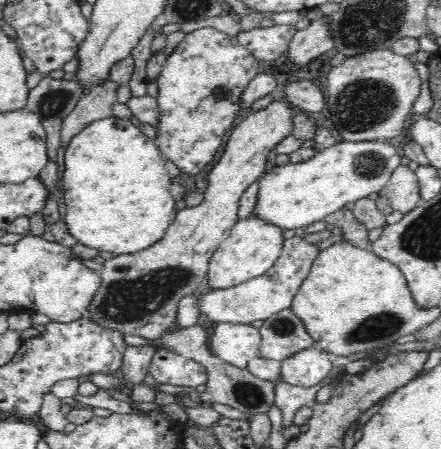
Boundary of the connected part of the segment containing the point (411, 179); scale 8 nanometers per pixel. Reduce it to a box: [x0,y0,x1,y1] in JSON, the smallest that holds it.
[383,165,421,215]

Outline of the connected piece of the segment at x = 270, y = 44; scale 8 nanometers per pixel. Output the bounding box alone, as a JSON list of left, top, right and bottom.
[236,24,296,61]

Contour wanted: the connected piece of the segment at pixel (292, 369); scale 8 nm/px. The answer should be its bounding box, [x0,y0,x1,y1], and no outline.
[280,344,332,388]

